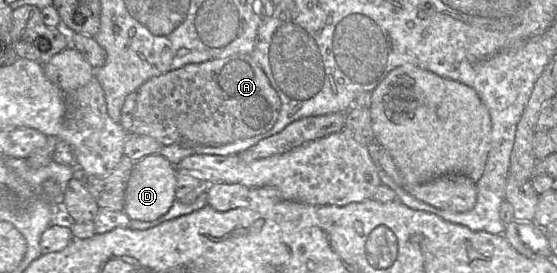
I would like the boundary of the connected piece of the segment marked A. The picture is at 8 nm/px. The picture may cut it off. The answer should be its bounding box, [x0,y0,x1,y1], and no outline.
[128,54,281,146]

